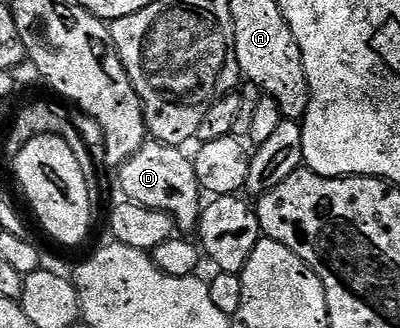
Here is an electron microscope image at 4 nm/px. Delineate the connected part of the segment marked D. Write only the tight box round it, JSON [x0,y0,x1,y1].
[119,142,202,234]

